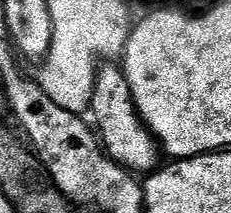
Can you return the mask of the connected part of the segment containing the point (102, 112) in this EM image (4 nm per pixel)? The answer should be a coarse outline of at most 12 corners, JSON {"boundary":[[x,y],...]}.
{"boundary":[[122,68],[98,70],[90,112],[117,165],[150,175],[158,141]]}

